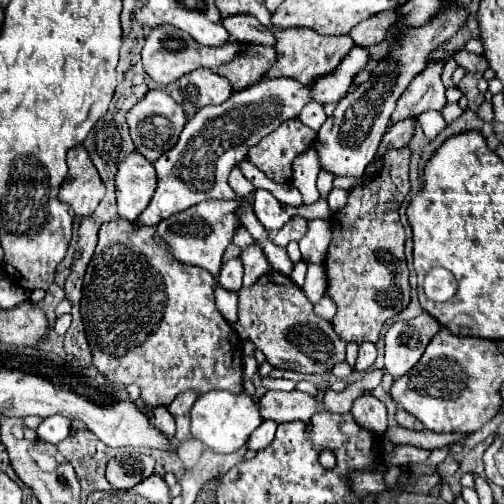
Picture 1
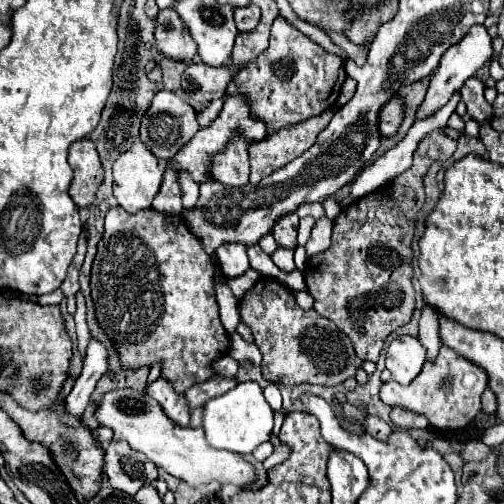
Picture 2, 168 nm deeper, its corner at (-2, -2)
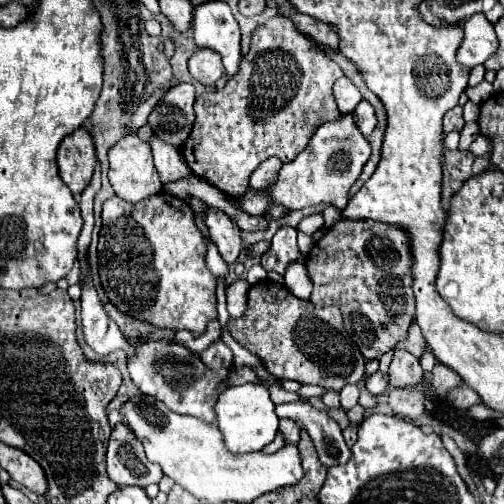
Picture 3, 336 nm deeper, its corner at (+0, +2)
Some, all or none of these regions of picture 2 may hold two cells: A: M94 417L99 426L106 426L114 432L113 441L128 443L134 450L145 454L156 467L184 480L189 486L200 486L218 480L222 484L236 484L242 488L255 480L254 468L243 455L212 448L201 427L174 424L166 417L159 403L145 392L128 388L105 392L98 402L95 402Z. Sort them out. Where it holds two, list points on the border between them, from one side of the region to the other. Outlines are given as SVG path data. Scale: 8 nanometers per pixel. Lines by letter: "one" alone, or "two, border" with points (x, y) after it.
A: one

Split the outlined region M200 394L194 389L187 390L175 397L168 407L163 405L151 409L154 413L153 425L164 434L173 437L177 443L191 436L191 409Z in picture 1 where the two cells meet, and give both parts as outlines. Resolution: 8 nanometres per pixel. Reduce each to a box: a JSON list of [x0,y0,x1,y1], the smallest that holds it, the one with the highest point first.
[[168,389,200,443],[151,405,176,437]]

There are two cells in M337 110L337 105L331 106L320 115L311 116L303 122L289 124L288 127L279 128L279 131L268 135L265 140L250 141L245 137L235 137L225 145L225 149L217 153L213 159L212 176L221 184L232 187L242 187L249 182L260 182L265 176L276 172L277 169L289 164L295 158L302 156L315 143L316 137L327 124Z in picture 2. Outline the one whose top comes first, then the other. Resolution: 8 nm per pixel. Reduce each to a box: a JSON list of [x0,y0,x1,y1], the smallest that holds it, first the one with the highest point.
[[249,105,337,182],[212,137,250,187]]

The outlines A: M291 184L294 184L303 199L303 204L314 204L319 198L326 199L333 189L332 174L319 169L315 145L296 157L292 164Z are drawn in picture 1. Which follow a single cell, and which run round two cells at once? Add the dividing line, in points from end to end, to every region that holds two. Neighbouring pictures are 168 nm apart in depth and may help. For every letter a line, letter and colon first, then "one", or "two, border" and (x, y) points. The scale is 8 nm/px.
A: two, border (321, 171), (316, 176), (316, 187), (320, 197)

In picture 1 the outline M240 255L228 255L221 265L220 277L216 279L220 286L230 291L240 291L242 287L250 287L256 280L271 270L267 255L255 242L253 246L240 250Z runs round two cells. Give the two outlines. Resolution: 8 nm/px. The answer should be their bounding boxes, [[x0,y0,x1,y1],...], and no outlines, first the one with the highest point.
[[240,242,271,287],[216,255,244,291]]

